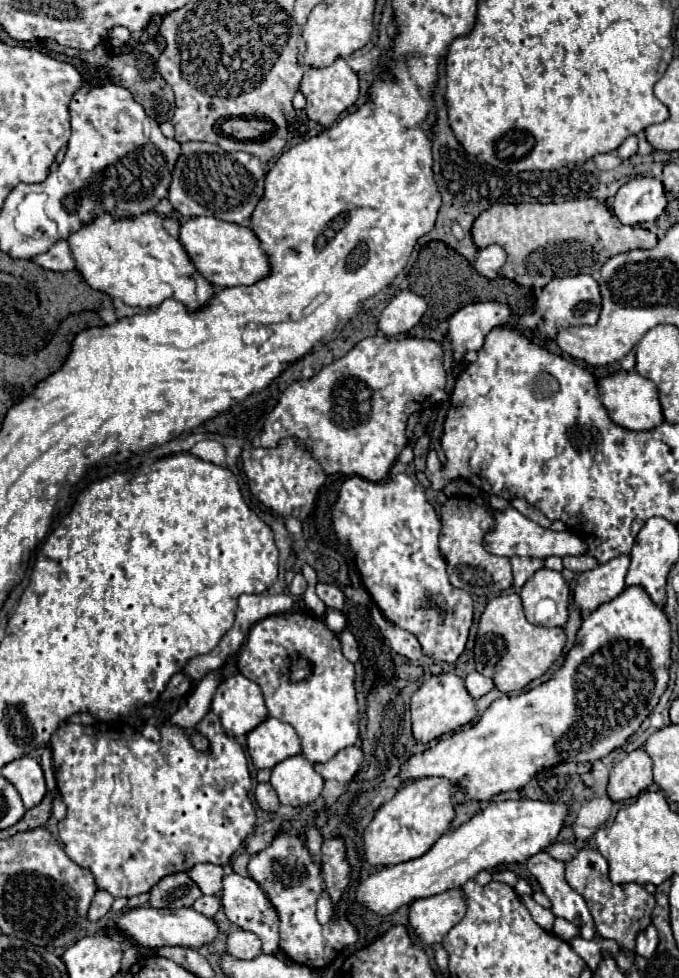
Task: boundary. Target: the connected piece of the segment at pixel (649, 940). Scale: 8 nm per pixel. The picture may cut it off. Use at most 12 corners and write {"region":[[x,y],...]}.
{"region":[[650,924],[636,936],[636,954],[650,958],[658,932]]}

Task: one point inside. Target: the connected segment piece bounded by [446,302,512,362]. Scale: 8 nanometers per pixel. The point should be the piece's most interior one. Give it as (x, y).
(467, 328)

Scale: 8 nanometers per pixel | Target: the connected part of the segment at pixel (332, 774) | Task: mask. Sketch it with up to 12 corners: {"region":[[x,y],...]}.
{"region":[[348,746],[314,770],[328,782],[348,784],[360,770],[360,748]]}

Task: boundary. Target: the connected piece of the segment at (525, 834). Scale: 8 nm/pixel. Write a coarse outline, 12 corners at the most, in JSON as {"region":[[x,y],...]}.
{"region":[[490,802],[356,896],[376,914],[526,862],[568,806]]}

